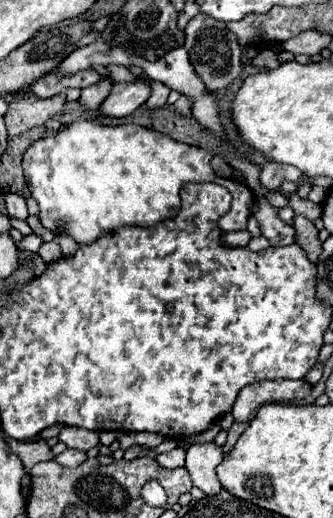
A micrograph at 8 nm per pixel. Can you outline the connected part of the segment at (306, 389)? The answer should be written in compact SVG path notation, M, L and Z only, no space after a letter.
M263 380L249 384L241 390L235 406L233 418L237 422L247 422L253 412L269 402L293 402L307 398L311 394L311 384L307 380Z

